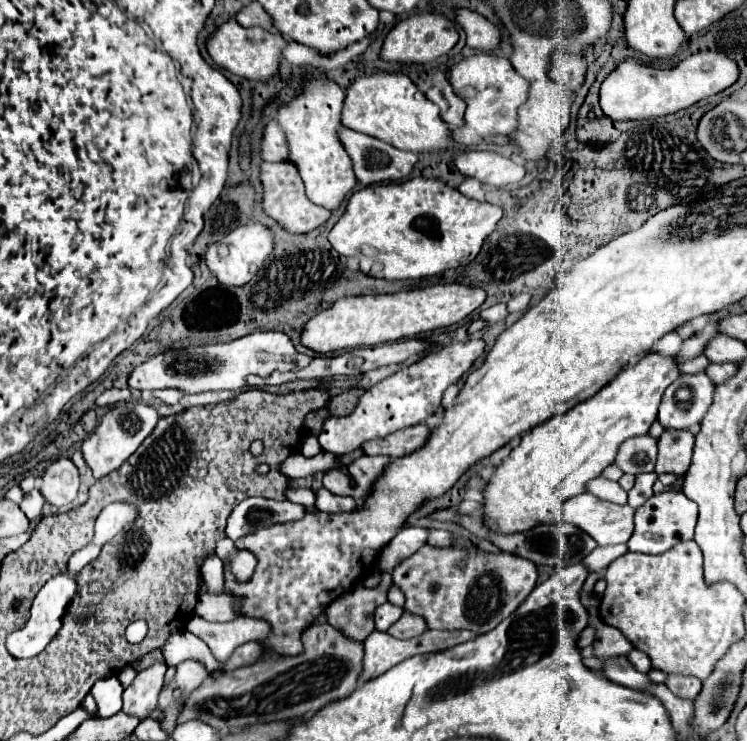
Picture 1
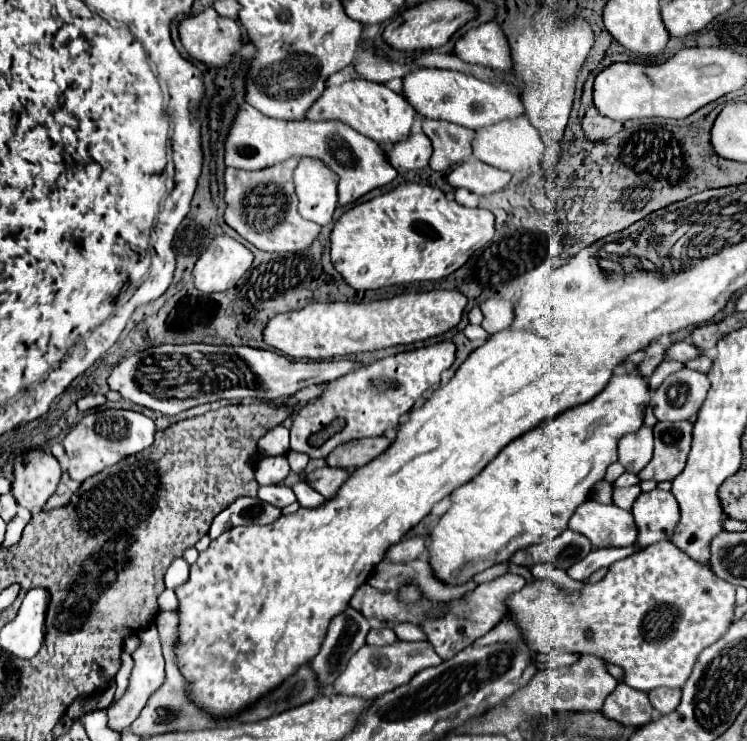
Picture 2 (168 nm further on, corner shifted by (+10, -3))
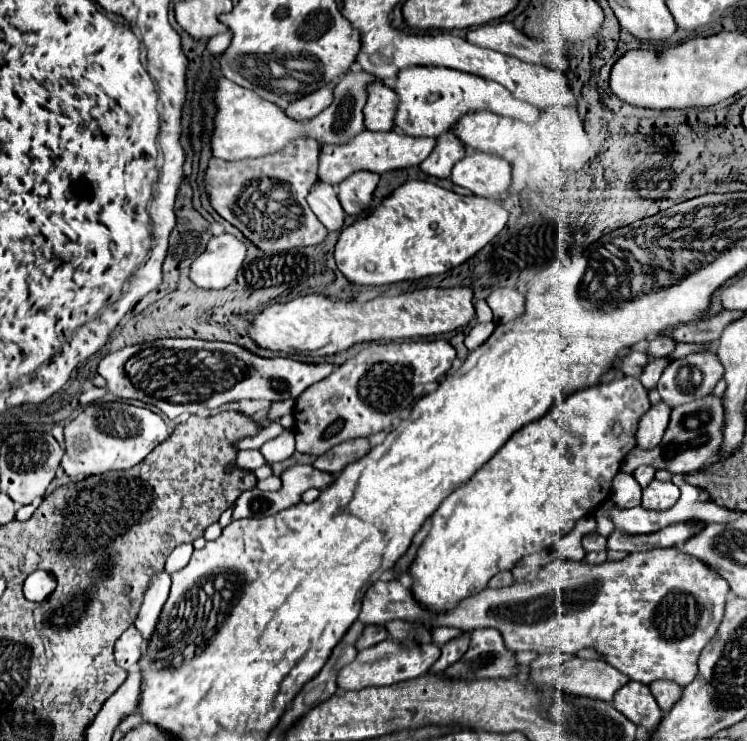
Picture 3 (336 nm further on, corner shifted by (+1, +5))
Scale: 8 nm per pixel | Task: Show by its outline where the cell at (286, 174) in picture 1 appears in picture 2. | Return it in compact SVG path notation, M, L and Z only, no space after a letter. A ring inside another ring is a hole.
M288 158L280 164L254 172L238 168L224 170L224 222L262 252L306 250L320 234L320 226L304 220L298 214L298 196L292 180L296 164L298 158Z

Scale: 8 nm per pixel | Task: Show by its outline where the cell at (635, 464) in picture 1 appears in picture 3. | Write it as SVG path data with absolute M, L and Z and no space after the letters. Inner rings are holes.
M659 402L657 406L651 406L651 410L643 414L643 418L639 420L637 434L635 434L637 448L651 450L661 442L663 432L669 424L669 414L671 414L671 408L663 402Z

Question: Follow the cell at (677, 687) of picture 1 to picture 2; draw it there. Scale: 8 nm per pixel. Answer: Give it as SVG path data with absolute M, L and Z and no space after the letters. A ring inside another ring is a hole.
M654 688L648 692L650 704L656 712L660 712L660 716L670 714L672 710L676 710L678 702L680 702L680 690L674 688Z

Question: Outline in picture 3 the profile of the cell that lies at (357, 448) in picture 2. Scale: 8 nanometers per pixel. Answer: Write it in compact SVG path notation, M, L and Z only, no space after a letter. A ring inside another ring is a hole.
M355 438L355 440L341 442L341 444L333 446L333 450L319 456L313 466L323 470L323 472L339 474L347 464L363 458L369 450L371 450L371 444L369 444L367 438Z

